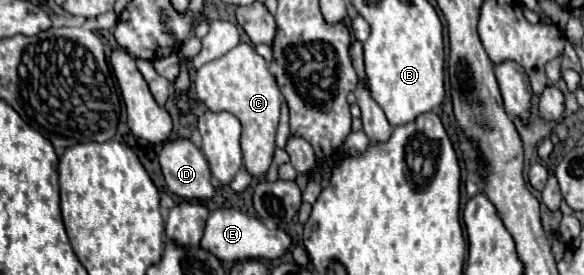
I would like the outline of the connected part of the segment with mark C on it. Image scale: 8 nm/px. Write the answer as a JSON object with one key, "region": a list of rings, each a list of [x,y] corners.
{"region":[[[240,42],[234,50],[224,54],[218,60],[212,60],[198,68],[194,78],[194,94],[206,104],[212,112],[230,112],[242,124],[242,156],[244,166],[250,176],[262,178],[274,156],[274,136],[280,120],[282,94],[274,82],[274,76],[268,72],[268,66],[262,56],[254,52],[250,44]]]}

